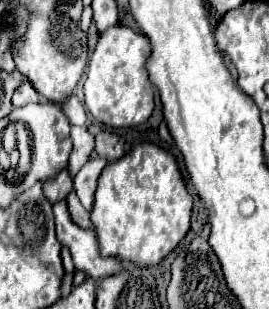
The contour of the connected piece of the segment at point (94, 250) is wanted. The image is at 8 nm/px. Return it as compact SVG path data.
M64 200L54 204L54 218L56 218L58 240L70 248L76 270L84 272L86 276L94 278L96 282L124 270L122 262L118 262L116 258L100 256L94 230L80 230L80 226L76 226L70 220Z

